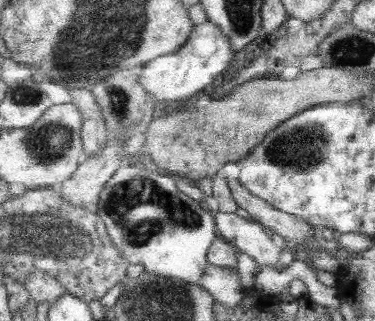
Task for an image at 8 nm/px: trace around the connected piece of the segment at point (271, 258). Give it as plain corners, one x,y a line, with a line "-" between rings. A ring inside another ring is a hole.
215,213
216,225
225,240
235,244
258,265
281,265
281,248
273,243
270,230
252,218
243,219
237,213

